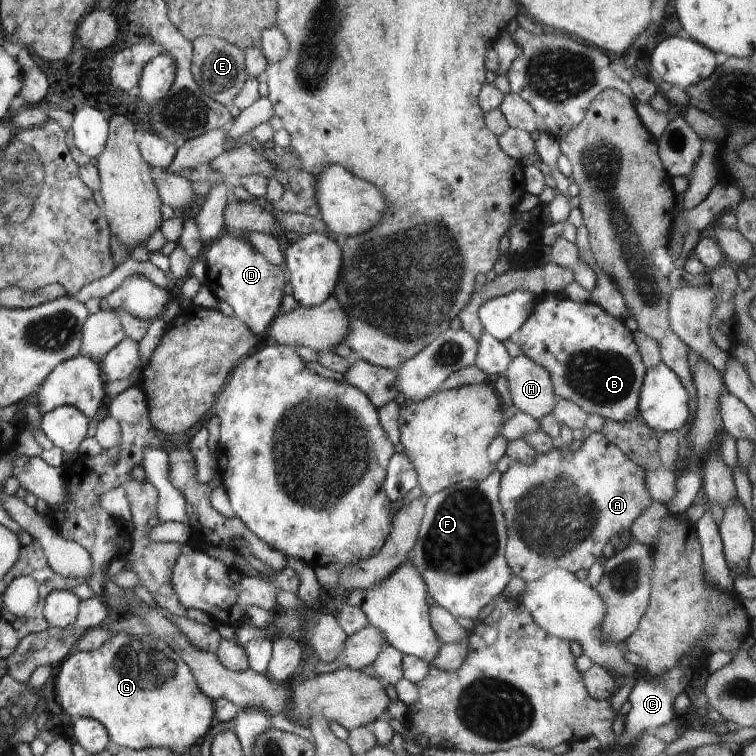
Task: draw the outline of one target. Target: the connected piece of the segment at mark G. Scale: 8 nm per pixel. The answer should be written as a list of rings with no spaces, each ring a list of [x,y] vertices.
[[[124,631],[112,634],[112,636],[97,649],[93,651],[73,650],[67,660],[61,662],[60,672],[56,676],[56,688],[58,698],[63,711],[71,717],[90,717],[104,725],[108,731],[111,743],[118,747],[127,749],[140,750],[148,747],[168,747],[175,751],[193,750],[193,746],[202,742],[204,736],[212,728],[214,716],[213,702],[198,688],[195,676],[191,668],[184,662],[184,659],[172,648],[169,647],[162,639],[149,635],[131,635]]]

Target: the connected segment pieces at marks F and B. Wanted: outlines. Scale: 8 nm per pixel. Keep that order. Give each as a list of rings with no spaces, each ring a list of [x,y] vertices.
[[[494,470],[486,480],[480,482],[461,480],[426,500],[425,513],[410,560],[423,576],[428,594],[434,598],[435,604],[448,610],[454,618],[462,616],[476,622],[482,608],[493,598],[501,596],[511,579],[511,570],[505,559],[507,524],[499,501],[501,475]]]
[[[567,296],[539,298],[532,314],[519,328],[515,338],[524,355],[540,363],[551,374],[558,398],[574,401],[587,414],[598,414],[611,421],[633,421],[639,414],[638,402],[641,386],[647,371],[633,339],[633,332],[624,321],[608,314],[599,303],[574,302]]]

